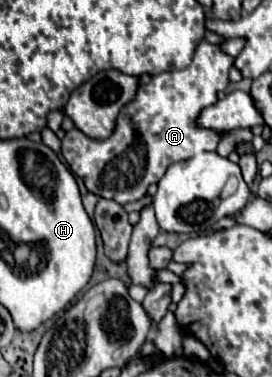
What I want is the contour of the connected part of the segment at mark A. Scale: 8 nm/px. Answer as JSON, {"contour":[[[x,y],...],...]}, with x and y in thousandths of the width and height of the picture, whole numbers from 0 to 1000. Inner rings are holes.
{"contour":[[[739,109],[717,130],[695,178],[621,194],[585,194],[548,225],[518,225],[496,268],[460,279],[430,310],[430,337],[415,358],[386,374],[349,374],[313,363],[290,342],[261,342],[232,363],[232,416],[261,454],[305,475],[313,496],[357,523],[415,528],[438,544],[504,533],[533,517],[555,485],[585,485],[621,438],[702,422],[746,401],[790,401],[813,353],[732,342],[710,316],[761,279],[798,268],[798,247],[842,225],[842,183],[864,151],[835,146],[813,125]],[[482,305],[555,305],[555,321],[518,326]],[[496,379],[496,443],[393,443],[423,416],[445,416]]]}

